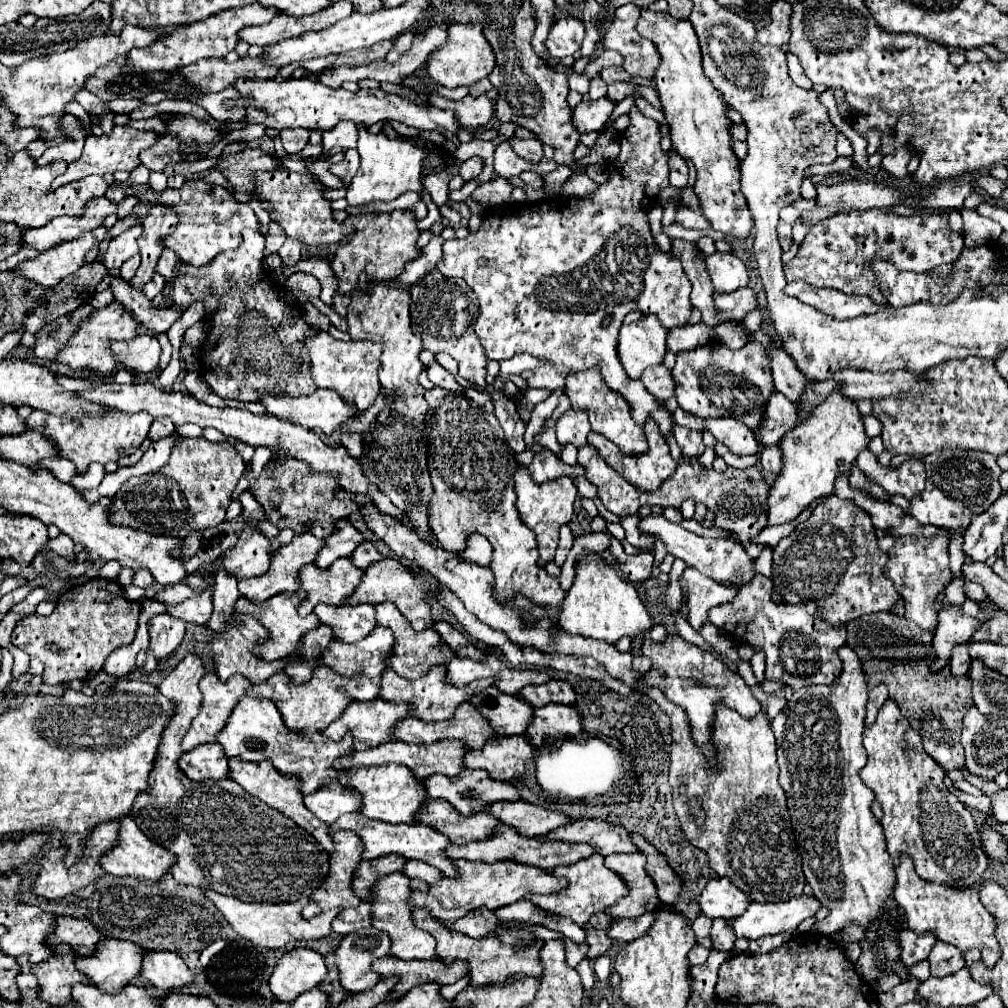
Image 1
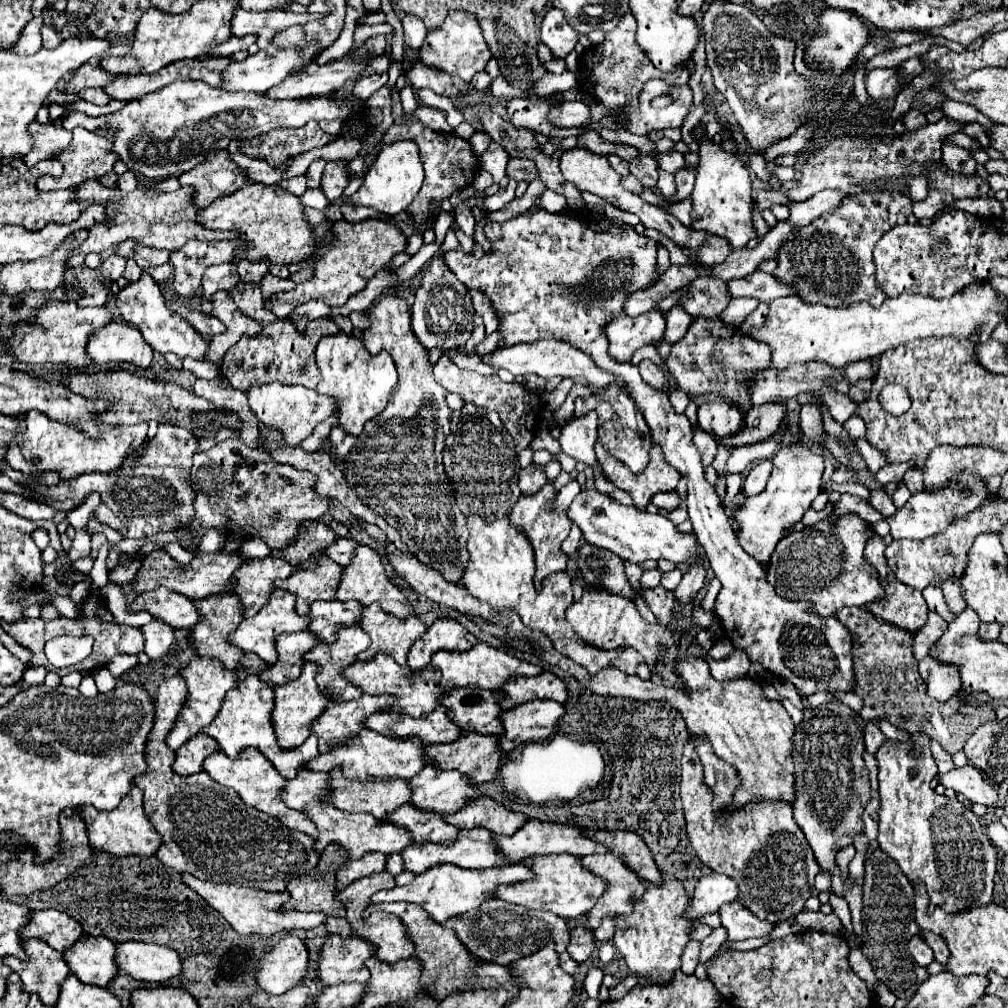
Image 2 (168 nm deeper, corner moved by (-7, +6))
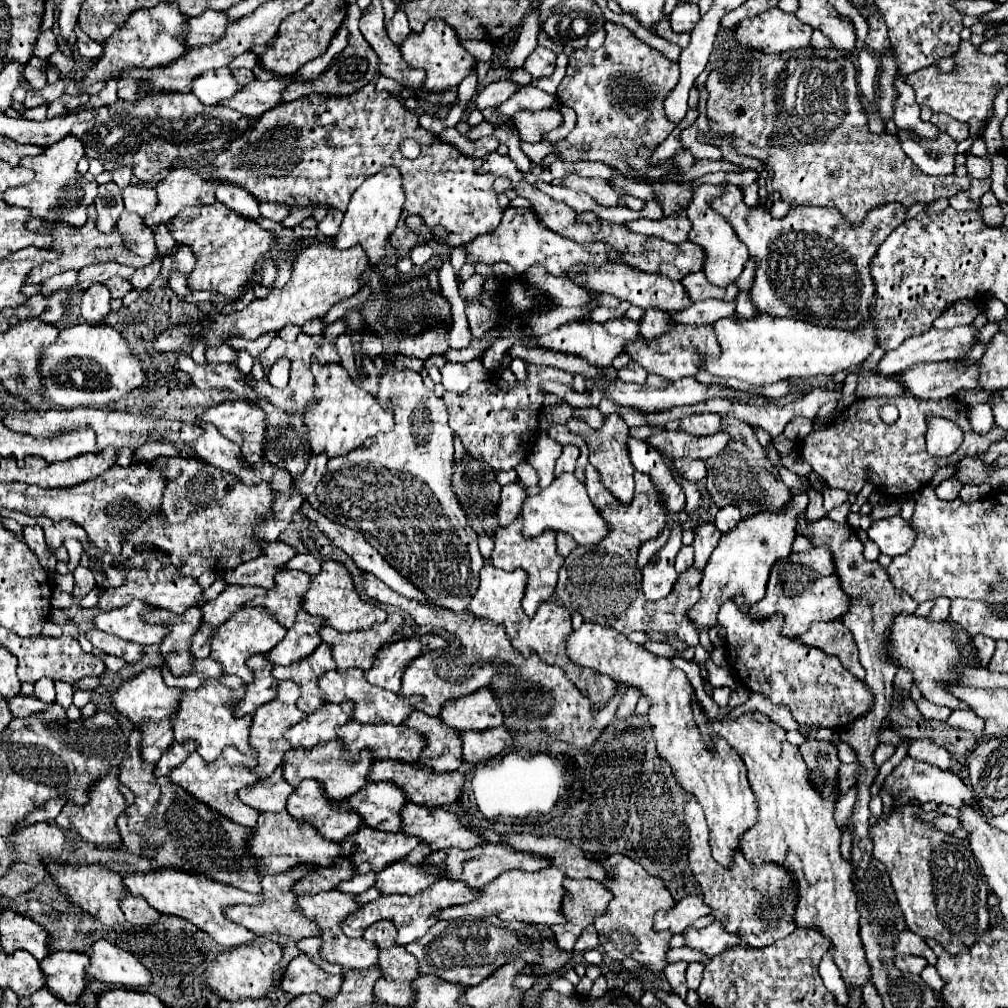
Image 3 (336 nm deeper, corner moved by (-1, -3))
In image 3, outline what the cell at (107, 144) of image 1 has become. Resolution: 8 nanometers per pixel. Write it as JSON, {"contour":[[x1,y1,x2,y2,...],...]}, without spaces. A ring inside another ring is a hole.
{"contour":[[67,135,65,139,47,147,37,157,25,157,19,165,31,167,35,171,35,179,25,183,25,185,7,189,3,199,9,205,31,209,33,217,43,217,43,219,49,219,49,221,61,221,61,223,67,223,67,225,73,225,73,227,83,225,85,219,87,219,85,207,95,201,99,185,95,181,87,181,77,171,77,163,79,163,81,157,85,157,83,143,73,135]]}

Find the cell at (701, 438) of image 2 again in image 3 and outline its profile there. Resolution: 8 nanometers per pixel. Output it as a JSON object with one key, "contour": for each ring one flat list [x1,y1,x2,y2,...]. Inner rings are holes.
{"contour":[[687,457,683,459,675,459,675,467,689,479,689,481,701,481,707,475,707,467,705,461,691,461]]}

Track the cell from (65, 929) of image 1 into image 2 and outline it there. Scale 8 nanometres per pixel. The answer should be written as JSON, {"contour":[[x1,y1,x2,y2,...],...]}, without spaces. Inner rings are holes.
{"contour":[[33,910,29,924,21,930,21,938,45,940,49,946,63,952,81,938,81,924,71,920,65,912,59,910]]}

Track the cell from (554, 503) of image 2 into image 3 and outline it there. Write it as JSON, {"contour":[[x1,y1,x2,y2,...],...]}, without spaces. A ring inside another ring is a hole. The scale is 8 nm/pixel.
{"contour":[[521,515,511,525,497,529,495,549,491,553,491,561,495,563,495,567,501,567,501,569,521,567,527,571,529,581,527,581,527,589,525,589,525,597,523,597,523,609,529,617,533,617,539,603,545,599,551,599,555,585,557,585,557,575,559,575,563,559,555,553,555,531,543,531,537,537,525,537,521,529,523,529,523,517]]}

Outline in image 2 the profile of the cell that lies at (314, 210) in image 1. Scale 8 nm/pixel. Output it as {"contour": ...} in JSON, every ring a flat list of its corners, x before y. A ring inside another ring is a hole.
{"contour":[[245,184,237,192,223,196,197,212,197,224,209,230,235,230,237,232,237,260,259,262,267,260,269,264,295,264,303,256,313,254,313,232,311,226,303,220,303,206,297,196,281,190,277,184]]}

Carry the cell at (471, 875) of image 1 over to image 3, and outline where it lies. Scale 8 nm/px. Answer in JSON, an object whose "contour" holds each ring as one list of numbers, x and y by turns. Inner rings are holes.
{"contour":[[441,879,437,881,435,885,427,887,423,893,417,893,417,895,381,895,377,901,371,901,367,905,363,905,359,909,359,913,353,913,351,917,347,917,347,921,343,921,341,929,347,937,361,937,363,931,375,923,375,921,381,921,381,919,393,919,393,923,397,925,397,943,399,945,407,945,419,937,423,937,439,919,437,919,437,913,445,907,453,907,453,905,463,905,463,903,469,903,473,899,479,897,479,891,477,889,471,889,465,881,453,881,453,879]]}

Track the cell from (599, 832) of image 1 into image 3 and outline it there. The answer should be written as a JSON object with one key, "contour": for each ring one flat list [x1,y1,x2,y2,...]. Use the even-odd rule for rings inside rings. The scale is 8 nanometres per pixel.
{"contour":[[497,843,497,845,483,845,479,849,469,849,469,851,463,851,463,849,441,849,441,851,435,851,431,853,431,857,427,857,427,861,431,865,431,869,445,869,447,871,447,877,449,879,455,879,455,881,465,881,467,885,475,887,475,889,481,889,483,885,491,883,495,877,499,877,503,871,509,871,509,869,525,869,525,871,539,871,539,869,545,869,551,865,551,859,549,857,535,857,535,853,527,853,527,851,517,851,517,849,511,849,509,845,505,843]]}

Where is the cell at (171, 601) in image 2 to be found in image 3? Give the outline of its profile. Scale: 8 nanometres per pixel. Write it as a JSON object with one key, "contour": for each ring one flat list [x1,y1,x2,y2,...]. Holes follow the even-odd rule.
{"contour":[[135,599,127,607,113,609,107,613,101,613,93,619,95,627,105,629,105,633,113,633,117,637,123,637,127,641,135,641,141,645,153,645,161,643,165,635,169,633,167,625,157,625,157,623,147,623,143,615,155,611,155,607]]}

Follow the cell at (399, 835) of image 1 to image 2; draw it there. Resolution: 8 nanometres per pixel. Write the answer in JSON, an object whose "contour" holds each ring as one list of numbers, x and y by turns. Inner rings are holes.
{"contour":[[309,804,309,808,303,808,303,812,317,824,317,842,315,842,315,852,321,854,327,844,341,844,351,860,361,858,367,852,383,852,383,854,393,854,401,852,401,848,409,846,411,836,405,832,405,828,397,828,393,824,381,824,369,814,349,814,341,812,333,806,323,806,323,804]]}

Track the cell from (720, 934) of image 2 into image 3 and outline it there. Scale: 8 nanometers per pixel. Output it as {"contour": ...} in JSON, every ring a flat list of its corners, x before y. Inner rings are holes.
{"contour":[[689,963,687,967,687,985,689,989,697,989,701,983,701,973,703,973,703,963]]}

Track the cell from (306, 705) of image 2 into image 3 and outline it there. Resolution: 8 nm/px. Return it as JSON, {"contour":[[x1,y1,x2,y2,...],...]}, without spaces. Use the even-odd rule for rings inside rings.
{"contour":[[279,681,279,693,275,697,275,701,269,701,267,705,261,705,255,713,253,713,253,723,251,723,251,745,255,745,255,749,259,751,259,765,257,765,257,773,261,777,271,777,271,773,275,771,277,765,283,763,285,755,289,751,293,751,291,743,285,739,285,731,291,729,293,725,297,725,301,719,305,719,305,715,297,709,297,699,299,699,299,685,295,685,293,681]]}

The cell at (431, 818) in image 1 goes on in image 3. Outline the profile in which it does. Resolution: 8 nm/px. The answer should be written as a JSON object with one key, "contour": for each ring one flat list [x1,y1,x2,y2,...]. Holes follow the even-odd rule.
{"contour":[[363,827,359,833,347,837,341,843,343,855,357,865,359,873,367,871,381,871,391,861,401,861,409,855,411,849,419,845,419,837,411,837,403,831,399,833,385,833,379,829]]}

